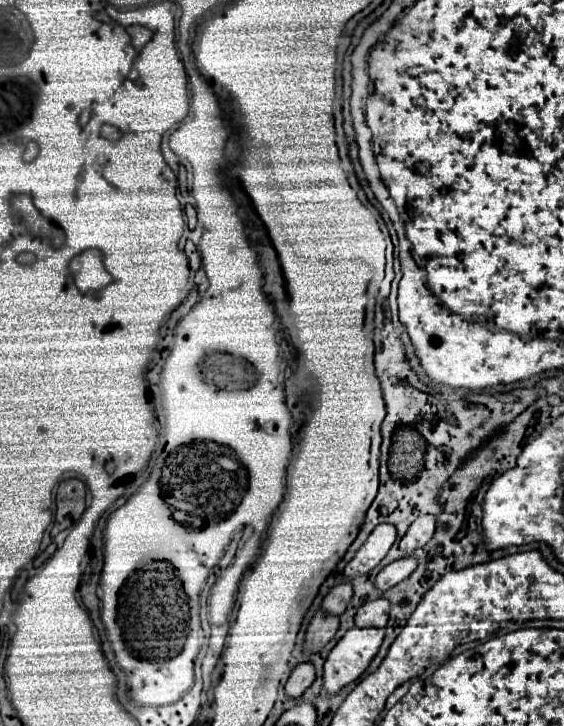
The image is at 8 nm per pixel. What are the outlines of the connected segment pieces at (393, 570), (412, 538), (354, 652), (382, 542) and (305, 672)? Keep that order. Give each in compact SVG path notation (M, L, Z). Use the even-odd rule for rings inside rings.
M401 558L401 560L395 560L391 562L389 566L385 566L377 578L375 578L375 588L385 592L389 588L393 588L395 584L399 584L401 580L405 580L407 576L411 576L411 572L415 570L417 562L413 558Z
M421 516L421 518L417 518L409 526L407 534L401 538L399 550L403 554L407 554L407 556L413 554L415 550L419 550L433 536L433 532L435 532L435 516Z
M353 626L329 652L323 666L323 688L329 694L341 692L347 684L355 682L379 652L383 632L379 628Z
M379 524L371 536L367 538L367 542L357 550L357 554L353 556L353 560L345 566L343 574L347 580L353 580L357 576L369 574L389 552L389 548L393 546L397 538L397 530L391 524Z
M303 662L299 666L293 668L287 684L285 684L285 694L289 698L299 698L303 696L303 692L311 686L311 682L315 680L315 670L309 662Z

